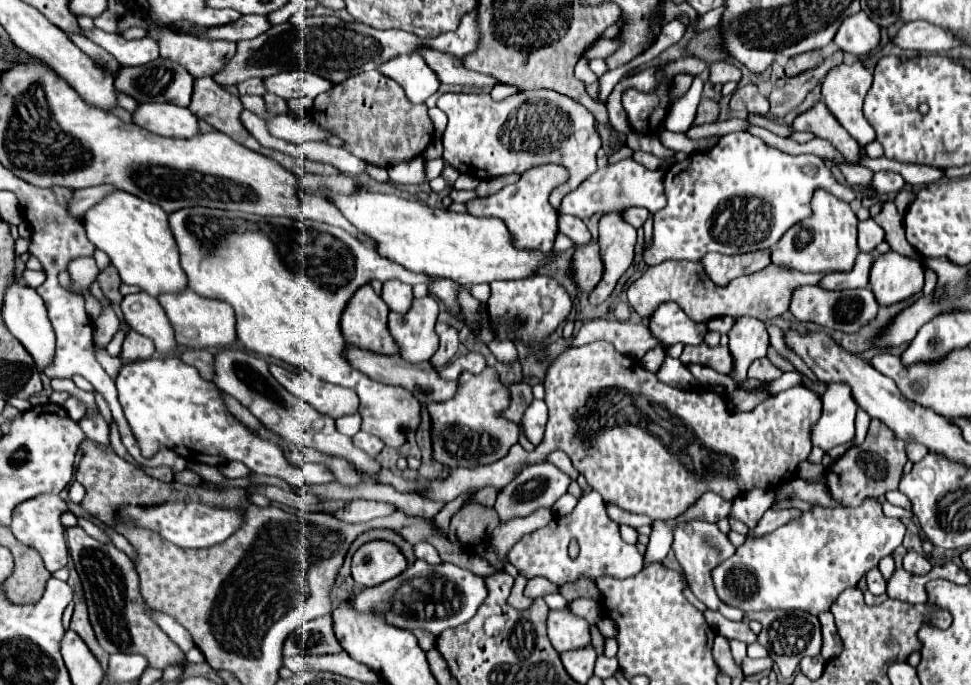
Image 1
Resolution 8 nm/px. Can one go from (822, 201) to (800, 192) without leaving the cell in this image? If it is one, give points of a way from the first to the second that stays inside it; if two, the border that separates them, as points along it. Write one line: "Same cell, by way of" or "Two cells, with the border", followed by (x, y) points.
Two cells, with the border (772, 249), (791, 226), (811, 216), (811, 198), (817, 190), (826, 190), (837, 198), (853, 204)

